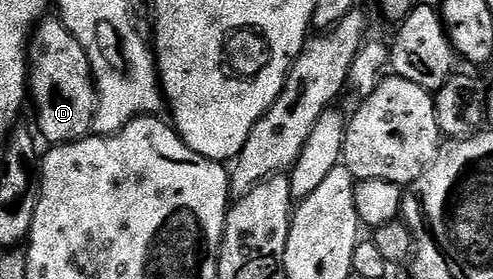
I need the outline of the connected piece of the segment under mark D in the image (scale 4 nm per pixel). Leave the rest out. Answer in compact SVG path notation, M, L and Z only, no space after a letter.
M42 16L38 20L29 42L27 60L29 63L29 88L31 94L31 105L37 108L37 125L35 129L42 138L49 140L50 146L66 145L72 141L82 141L84 137L93 133L93 116L97 110L97 87L93 80L93 69L89 66L87 51L67 31L67 27L61 22L60 16Z

